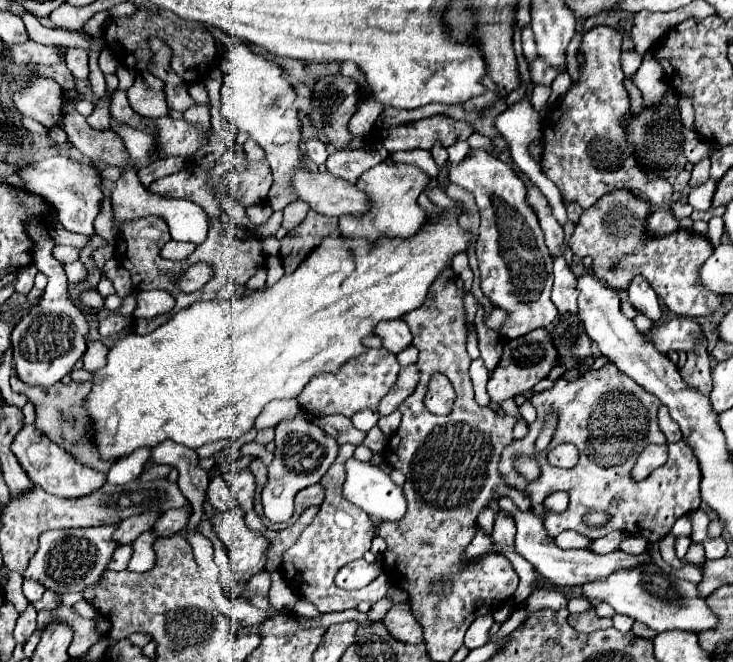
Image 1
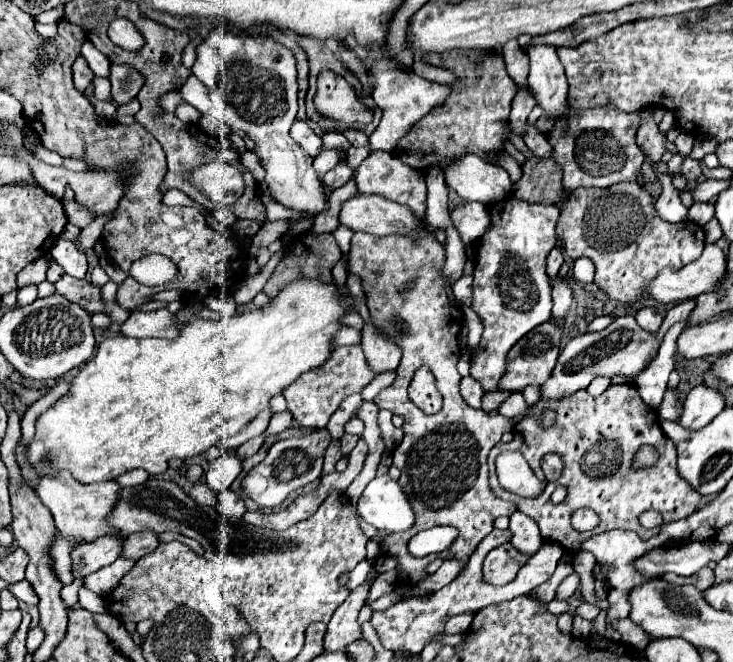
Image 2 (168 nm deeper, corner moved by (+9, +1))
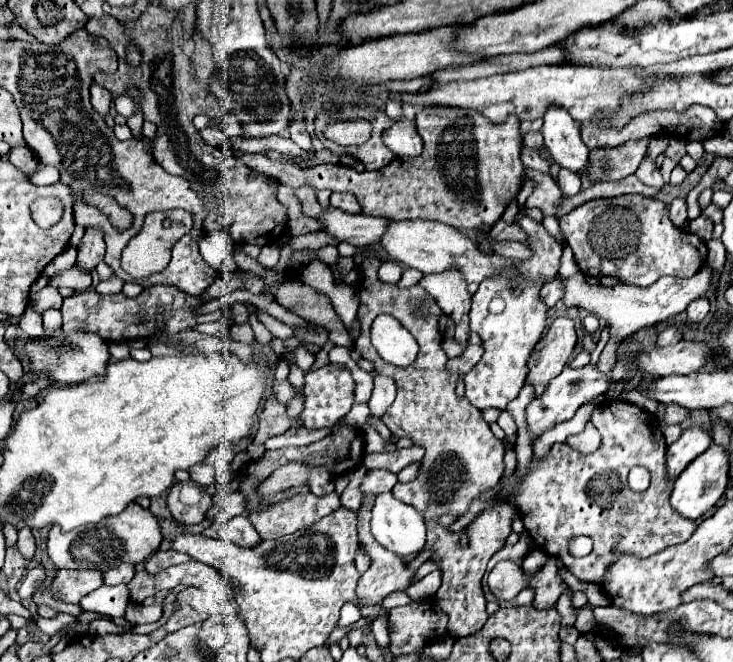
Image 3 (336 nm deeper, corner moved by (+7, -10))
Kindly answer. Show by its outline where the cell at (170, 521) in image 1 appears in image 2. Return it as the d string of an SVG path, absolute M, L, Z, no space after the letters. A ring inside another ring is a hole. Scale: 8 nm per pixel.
M137 532L137 534L129 534L123 542L123 550L121 550L121 558L127 560L139 560L143 556L147 556L149 552L153 552L159 546L159 538L153 536L153 532Z

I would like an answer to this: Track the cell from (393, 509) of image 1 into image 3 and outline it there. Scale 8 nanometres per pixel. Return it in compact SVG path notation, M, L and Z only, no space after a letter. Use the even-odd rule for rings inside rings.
M379 493L373 507L371 533L399 557L413 557L425 545L425 523L415 507L399 501L393 493Z

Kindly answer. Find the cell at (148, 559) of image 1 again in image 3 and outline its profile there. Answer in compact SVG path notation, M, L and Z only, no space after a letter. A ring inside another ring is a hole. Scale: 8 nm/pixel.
M103 585L95 591L91 591L91 595L85 595L79 605L85 611L93 611L93 613L103 613L109 617L123 617L125 609L129 605L129 591L127 587L121 585Z

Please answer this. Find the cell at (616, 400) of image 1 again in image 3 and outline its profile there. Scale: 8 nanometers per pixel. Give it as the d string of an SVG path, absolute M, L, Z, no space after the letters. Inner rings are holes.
M613 399L593 411L591 423L601 433L601 447L595 453L583 455L567 443L555 443L539 463L535 457L531 459L521 481L517 481L517 473L505 475L499 497L517 505L523 525L537 547L561 559L567 571L581 581L603 583L603 573L613 561L615 551L651 557L665 547L687 541L697 529L697 521L683 519L669 503L675 481L667 475L667 443L655 415L635 403ZM635 465L645 465L651 471L651 485L643 493L631 491L627 485L627 473ZM577 535L589 535L593 539L593 551L585 557L569 555L567 545Z

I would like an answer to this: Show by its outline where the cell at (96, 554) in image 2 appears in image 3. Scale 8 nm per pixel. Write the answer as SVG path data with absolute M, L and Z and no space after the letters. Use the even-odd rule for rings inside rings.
M83 569L83 571L57 571L51 591L57 599L67 603L79 603L83 595L95 591L103 585L103 571Z

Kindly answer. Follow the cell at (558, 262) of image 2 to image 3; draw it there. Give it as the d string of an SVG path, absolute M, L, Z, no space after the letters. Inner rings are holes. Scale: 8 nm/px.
M555 275L553 277L553 281L549 281L549 283L545 283L543 287L541 287L541 299L545 301L545 305L547 307L553 307L557 301L561 301L563 299L563 283L559 283L559 279L563 279L561 275Z

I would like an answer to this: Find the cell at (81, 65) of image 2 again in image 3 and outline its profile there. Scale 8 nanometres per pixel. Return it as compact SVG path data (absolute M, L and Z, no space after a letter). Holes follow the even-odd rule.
M97 83L91 85L91 105L93 105L93 109L95 109L101 117L107 115L109 105L111 105L111 99L113 99L113 95L111 95L107 89L103 89L103 87L97 85Z

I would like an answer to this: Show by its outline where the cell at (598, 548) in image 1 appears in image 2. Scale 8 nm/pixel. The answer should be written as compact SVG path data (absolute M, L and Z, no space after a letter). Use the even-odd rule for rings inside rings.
M577 552L573 556L573 568L581 578L581 594L585 602L595 604L599 610L609 610L609 600L607 598L599 600L593 592L593 566L595 566L595 560L591 552Z

